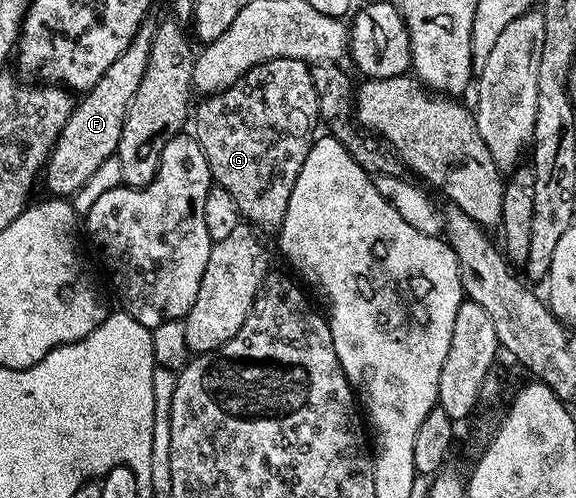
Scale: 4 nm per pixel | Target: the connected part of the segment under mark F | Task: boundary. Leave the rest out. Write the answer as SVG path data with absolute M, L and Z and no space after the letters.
M146 19L139 27L139 31L131 39L127 51L103 71L99 83L84 94L85 97L76 102L51 151L48 162L43 170L43 185L50 189L52 196L57 199L72 198L99 171L99 167L116 154L119 147L120 135L132 100L143 80L143 73L147 68L148 56L151 53L153 32L157 29L158 22Z

